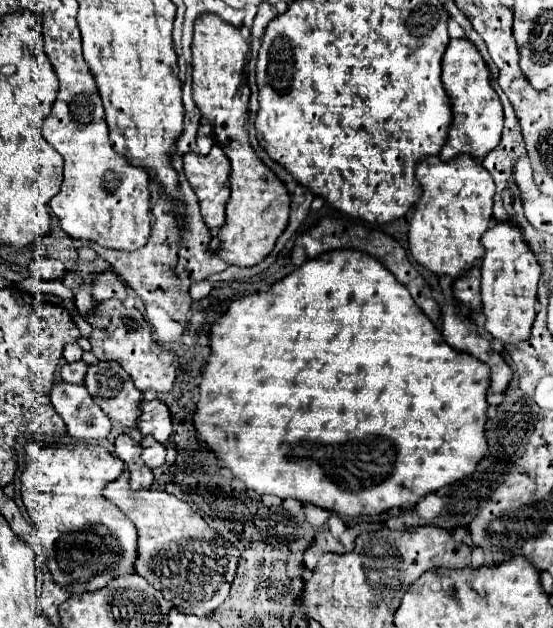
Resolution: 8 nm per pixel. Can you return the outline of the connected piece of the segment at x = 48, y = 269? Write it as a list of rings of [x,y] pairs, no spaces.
[[[41,257],[41,259],[35,259],[29,267],[29,273],[31,277],[39,279],[39,281],[53,281],[53,279],[59,279],[63,273],[65,273],[65,267],[61,261],[57,259],[47,259],[47,257]]]

